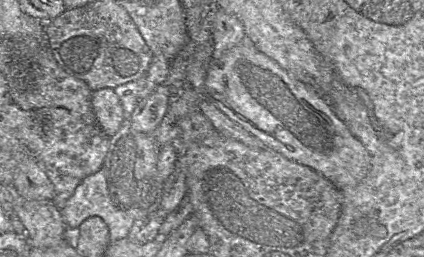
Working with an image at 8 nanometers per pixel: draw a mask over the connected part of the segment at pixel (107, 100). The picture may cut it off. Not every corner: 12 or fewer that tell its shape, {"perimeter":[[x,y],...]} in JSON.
{"perimeter":[[114,89],[93,91],[92,107],[112,137],[125,120]]}

